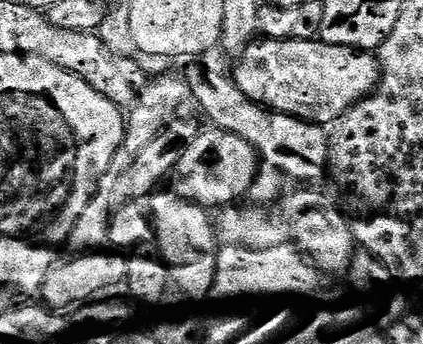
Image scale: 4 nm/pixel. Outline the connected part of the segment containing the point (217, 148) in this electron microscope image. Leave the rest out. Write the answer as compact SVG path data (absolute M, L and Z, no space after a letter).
M203 129L196 136L196 140L188 144L184 156L180 156L180 164L172 175L172 190L173 193L187 198L189 202L197 202L200 206L225 208L249 195L258 175L260 159L248 140L227 130L209 129Z

